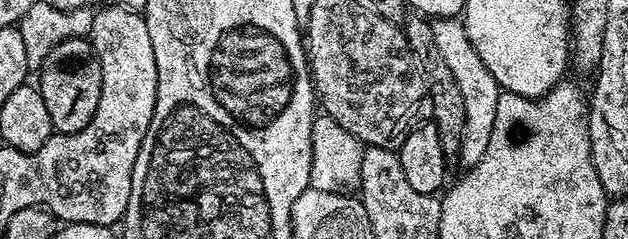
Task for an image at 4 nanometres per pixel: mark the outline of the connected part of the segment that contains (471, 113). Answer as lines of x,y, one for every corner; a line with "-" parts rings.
458,17
436,18
431,22
431,27
433,36
437,39
437,49
441,51
446,66
453,71
457,88
461,88
461,100
465,100
465,120
457,161
463,168
474,168
481,160
481,156
485,156
485,148
489,148
489,135
493,132
493,120
497,120
497,100
501,87
490,74
489,68
481,64
481,56
477,56
477,48
473,48

